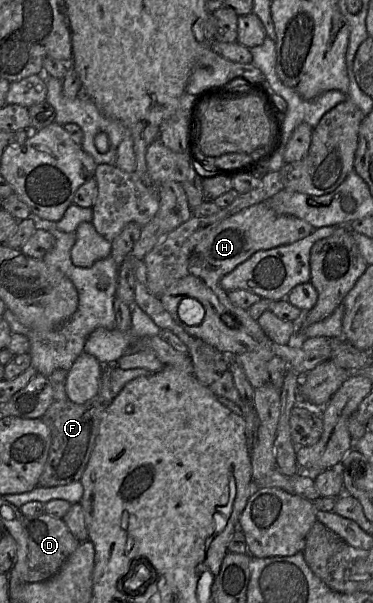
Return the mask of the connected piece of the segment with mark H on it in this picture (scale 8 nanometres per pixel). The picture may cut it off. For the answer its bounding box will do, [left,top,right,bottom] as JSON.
[189,201,313,343]

